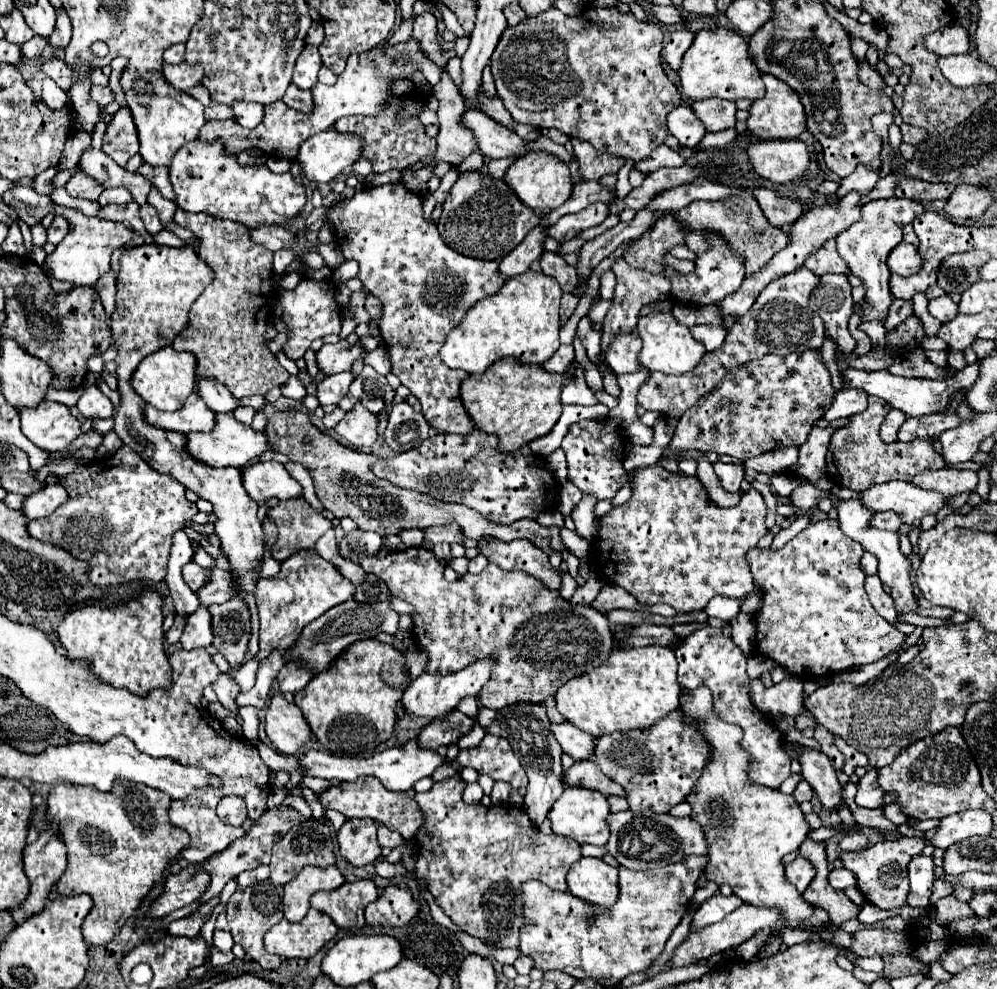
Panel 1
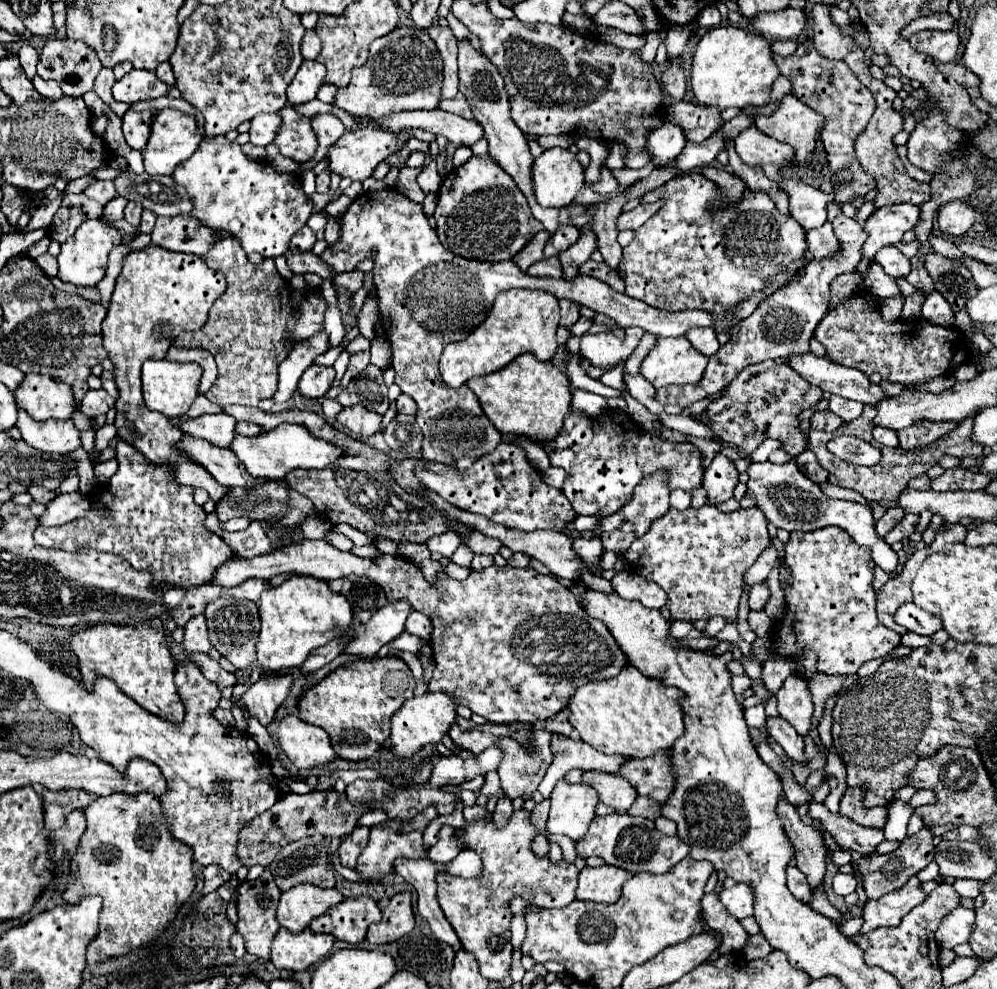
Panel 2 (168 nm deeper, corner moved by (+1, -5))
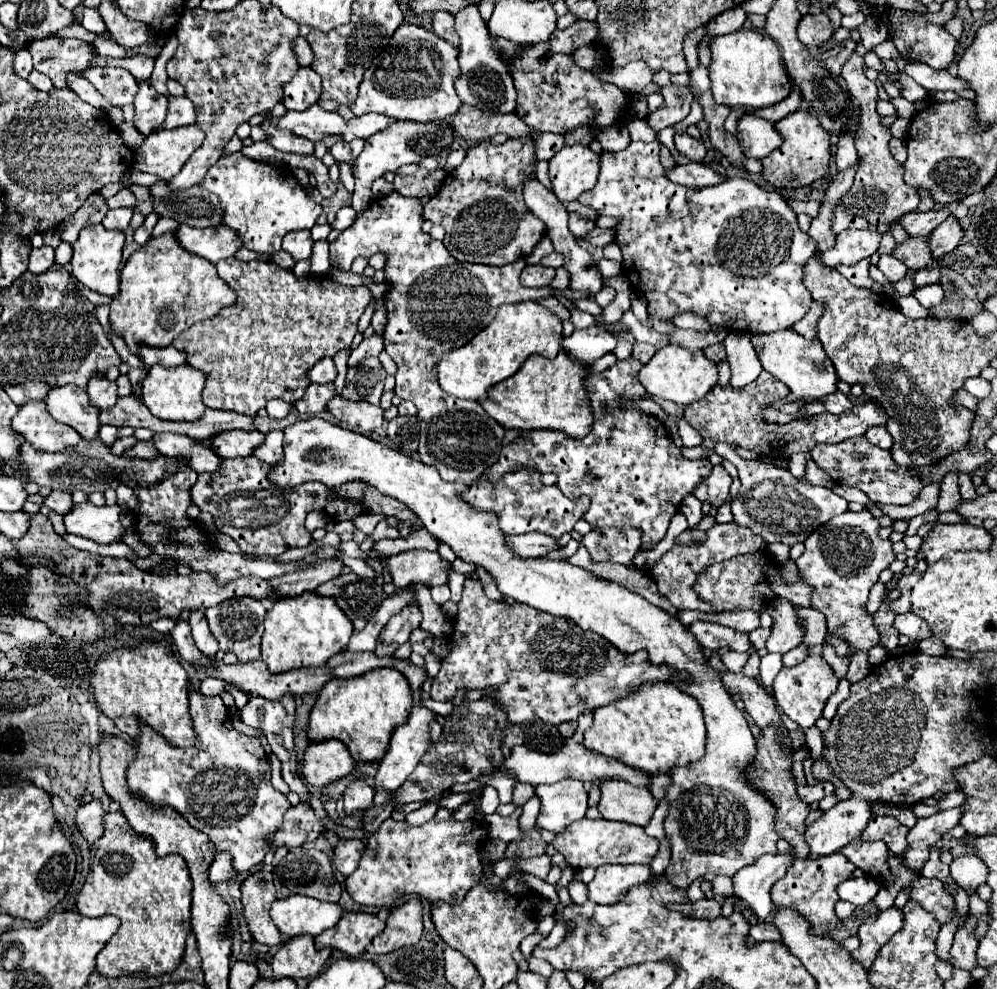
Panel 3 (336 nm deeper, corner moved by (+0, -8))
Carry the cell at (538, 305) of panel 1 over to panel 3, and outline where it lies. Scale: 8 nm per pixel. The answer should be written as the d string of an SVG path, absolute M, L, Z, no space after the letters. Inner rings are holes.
M516 302L502 304L496 318L478 332L466 346L448 352L438 362L438 382L444 392L464 398L482 400L486 390L506 378L510 378L530 354L540 354L544 358L554 358L560 352L562 320L556 312L548 310L540 302Z

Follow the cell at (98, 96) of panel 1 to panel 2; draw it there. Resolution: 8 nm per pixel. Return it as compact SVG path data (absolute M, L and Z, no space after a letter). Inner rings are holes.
M131 69L125 77L115 81L113 97L123 103L135 103L141 99L155 99L169 91L165 83L157 79L153 71L145 69Z

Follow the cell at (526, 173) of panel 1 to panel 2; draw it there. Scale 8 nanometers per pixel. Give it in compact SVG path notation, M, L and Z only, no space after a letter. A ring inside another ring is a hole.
M547 149L533 163L535 195L541 207L567 207L585 181L585 169L569 149Z

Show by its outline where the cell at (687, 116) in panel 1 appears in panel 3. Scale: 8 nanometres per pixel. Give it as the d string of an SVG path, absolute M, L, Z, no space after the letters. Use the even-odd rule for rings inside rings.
M646 118L642 120L632 120L630 124L630 136L632 142L626 150L622 152L602 152L600 154L600 174L598 174L598 182L596 186L580 196L580 202L584 206L592 206L598 214L606 214L606 216L622 216L622 222L618 224L618 236L616 236L616 244L622 250L622 270L626 274L626 278L630 280L630 284L646 298L648 302L648 314L652 318L670 318L674 314L682 314L682 312L692 312L698 316L704 316L710 326L722 328L722 330L730 330L730 332L748 332L748 334L768 334L768 332L776 332L776 330L786 330L790 326L794 326L808 310L812 304L812 296L806 290L806 286L802 284L804 278L804 266L806 262L816 254L816 242L798 228L796 222L796 214L792 212L792 208L788 206L788 202L778 194L778 192L768 192L764 188L760 188L758 184L754 184L752 180L744 180L744 178L728 178L720 184L706 186L706 188L688 188L676 182L670 182L666 178L666 170L660 162L660 148L662 142L658 140L658 132L654 128L648 126Z

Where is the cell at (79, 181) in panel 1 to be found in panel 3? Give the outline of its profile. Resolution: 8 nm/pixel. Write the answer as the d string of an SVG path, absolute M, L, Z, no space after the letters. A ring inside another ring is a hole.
M122 188L116 196L112 196L112 198L106 200L108 208L132 208L134 202L136 202L134 194L128 188Z

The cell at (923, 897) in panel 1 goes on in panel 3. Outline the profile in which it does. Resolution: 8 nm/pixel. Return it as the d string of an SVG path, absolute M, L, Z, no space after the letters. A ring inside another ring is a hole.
M890 906L882 912L872 912L858 928L860 948L854 950L854 958L862 966L870 966L878 954L878 950L904 926L904 912L896 906Z

